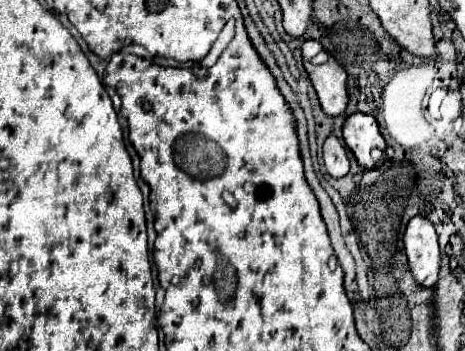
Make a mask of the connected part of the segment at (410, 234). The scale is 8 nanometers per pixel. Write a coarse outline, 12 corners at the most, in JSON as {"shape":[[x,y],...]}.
{"shape":[[414,216],[404,232],[410,270],[432,288],[440,274],[434,224]]}

